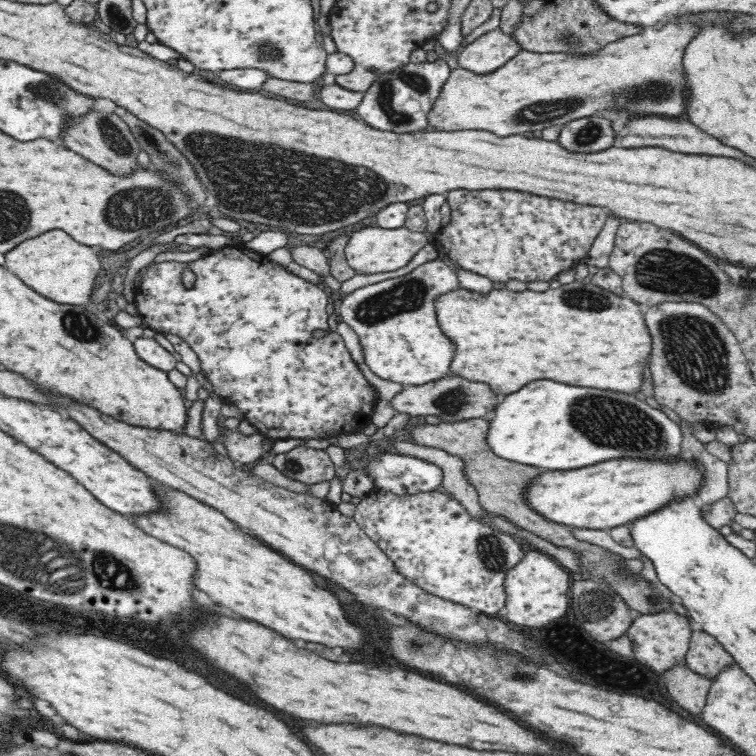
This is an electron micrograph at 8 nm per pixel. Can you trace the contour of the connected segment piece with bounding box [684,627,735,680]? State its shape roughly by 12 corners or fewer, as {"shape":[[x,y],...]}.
{"shape":[[695,627],[684,663],[711,680],[733,656]]}

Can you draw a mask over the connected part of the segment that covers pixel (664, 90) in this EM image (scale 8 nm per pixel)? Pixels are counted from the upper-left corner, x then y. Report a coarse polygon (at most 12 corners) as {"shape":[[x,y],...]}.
{"shape":[[666,24],[595,55],[522,49],[450,70],[436,131],[523,135],[596,110],[680,116],[682,50]]}

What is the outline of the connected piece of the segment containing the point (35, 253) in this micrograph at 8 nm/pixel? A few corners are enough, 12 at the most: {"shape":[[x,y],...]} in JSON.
{"shape":[[64,230],[5,252],[6,269],[60,304],[90,300],[101,271]]}

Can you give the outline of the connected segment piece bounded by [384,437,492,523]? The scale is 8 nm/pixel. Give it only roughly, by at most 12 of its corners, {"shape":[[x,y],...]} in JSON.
{"shape":[[400,441],[384,450],[408,454],[442,469],[442,488],[475,520],[487,523],[478,493],[464,477],[464,461],[446,451]]}

